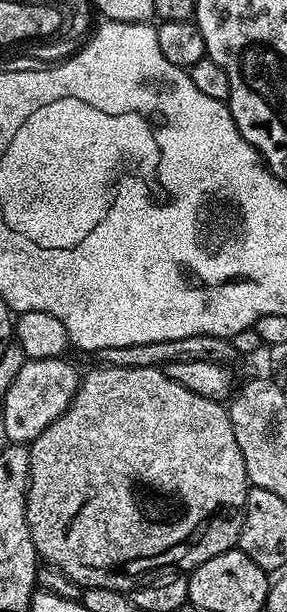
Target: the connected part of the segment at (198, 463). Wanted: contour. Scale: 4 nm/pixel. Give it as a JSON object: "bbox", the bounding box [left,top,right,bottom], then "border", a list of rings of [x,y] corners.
{"bbox":[28,367,250,591],"border":[[[96,367],[93,373],[83,374],[76,398],[68,405],[68,409],[54,423],[42,431],[28,449],[30,467],[28,468],[28,530],[37,554],[44,557],[49,566],[66,574],[75,585],[84,589],[102,587],[103,589],[119,589],[128,591],[133,588],[137,578],[130,567],[140,565],[142,561],[152,561],[146,567],[146,575],[153,571],[164,571],[169,567],[186,571],[186,557],[192,551],[202,553],[202,541],[210,535],[216,545],[220,545],[220,553],[237,548],[240,540],[240,528],[244,522],[244,504],[248,498],[250,482],[246,475],[246,463],[242,459],[242,451],[238,451],[238,439],[234,439],[234,427],[230,423],[227,408],[214,399],[206,399],[202,395],[194,395],[194,391],[186,391],[182,383],[174,383],[164,374],[163,368],[150,367]]]}

